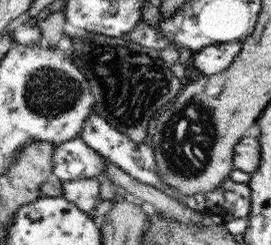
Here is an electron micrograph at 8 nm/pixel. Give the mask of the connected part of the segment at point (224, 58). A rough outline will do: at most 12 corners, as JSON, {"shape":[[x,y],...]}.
{"shape":[[242,42],[204,47],[190,70],[221,73],[239,55]]}

